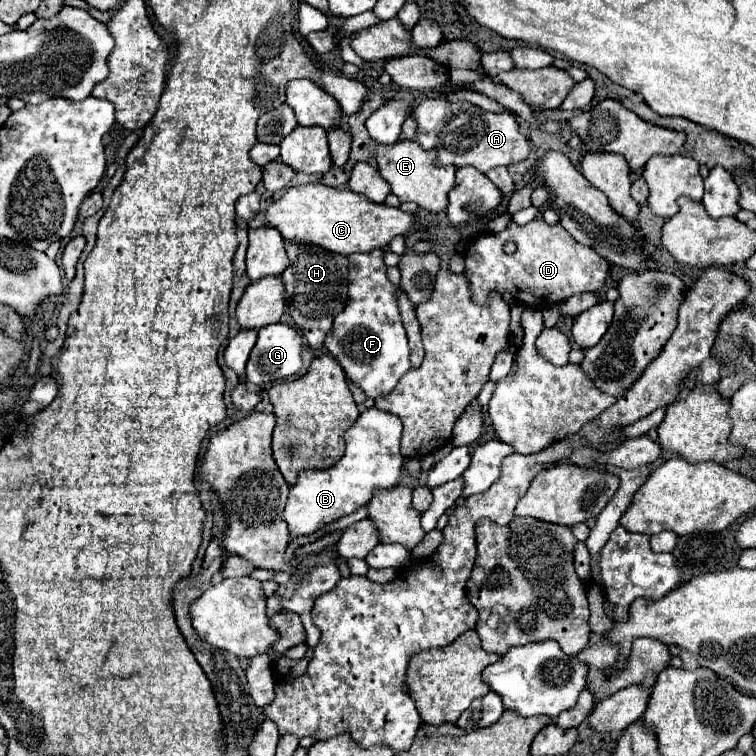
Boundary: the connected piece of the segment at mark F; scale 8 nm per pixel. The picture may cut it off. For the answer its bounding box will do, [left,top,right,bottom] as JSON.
[324,249,410,399]

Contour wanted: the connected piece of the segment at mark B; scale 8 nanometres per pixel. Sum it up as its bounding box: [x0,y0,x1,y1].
[282,409,404,539]

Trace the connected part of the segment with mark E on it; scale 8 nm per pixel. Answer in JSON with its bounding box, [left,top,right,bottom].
[376,141,454,213]

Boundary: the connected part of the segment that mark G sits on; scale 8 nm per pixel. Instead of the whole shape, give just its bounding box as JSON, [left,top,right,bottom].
[246,323,302,385]

